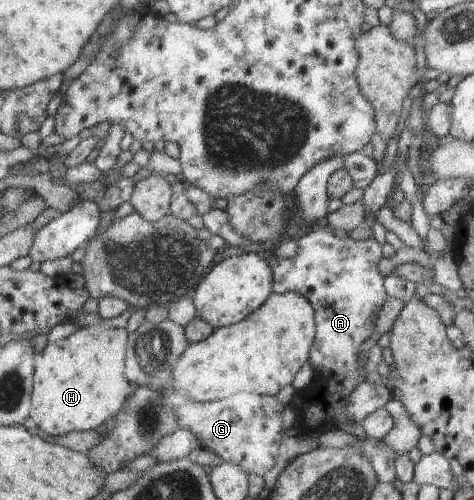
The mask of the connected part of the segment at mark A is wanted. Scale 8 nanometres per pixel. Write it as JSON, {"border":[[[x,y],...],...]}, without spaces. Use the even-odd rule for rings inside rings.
{"border":[[[330,228],[312,229],[308,235],[297,240],[298,251],[290,258],[281,258],[267,253],[265,260],[273,270],[273,293],[283,294],[294,292],[305,297],[315,309],[315,336],[309,353],[309,361],[315,366],[314,379],[306,389],[296,391],[299,405],[296,412],[300,414],[300,431],[316,433],[337,429],[339,423],[353,424],[346,415],[345,407],[353,389],[366,381],[369,364],[360,368],[356,359],[358,349],[372,334],[375,326],[371,323],[373,313],[378,313],[380,307],[389,299],[385,292],[385,277],[378,271],[378,262],[383,257],[383,249],[374,237],[368,235],[367,240],[354,240],[350,236],[338,238]]]}

